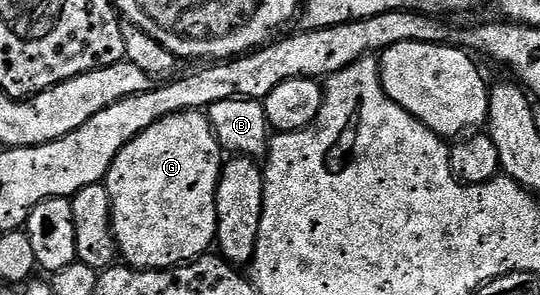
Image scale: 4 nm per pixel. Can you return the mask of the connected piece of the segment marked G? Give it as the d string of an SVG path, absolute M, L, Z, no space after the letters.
M192 111L189 113L174 113L157 123L153 127L145 127L141 135L137 135L119 152L117 159L109 167L105 178L105 184L109 191L111 200L111 226L115 232L115 242L119 245L119 257L132 269L174 269L177 265L186 265L189 261L195 261L198 257L204 256L207 249L216 244L215 232L217 231L217 183L219 182L219 172L223 169L225 160L225 150L220 145L213 127L209 123L206 112Z

